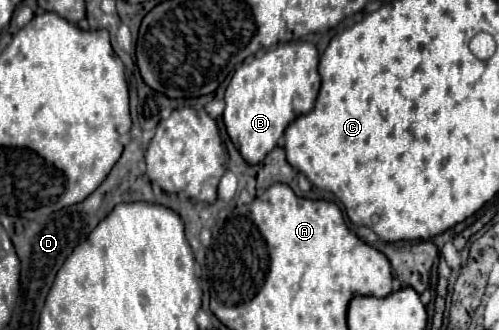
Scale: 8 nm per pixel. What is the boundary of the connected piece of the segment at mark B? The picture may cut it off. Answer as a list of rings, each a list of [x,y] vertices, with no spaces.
[[[306,40],[280,44],[264,56],[254,58],[250,64],[242,64],[226,88],[226,108],[222,118],[244,160],[250,164],[264,160],[264,156],[278,144],[278,138],[284,134],[286,126],[296,116],[314,108],[318,88],[318,50]]]

